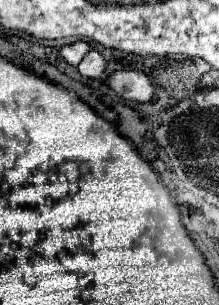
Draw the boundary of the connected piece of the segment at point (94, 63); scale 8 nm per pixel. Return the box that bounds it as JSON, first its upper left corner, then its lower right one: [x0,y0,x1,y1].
[79,50,105,78]

